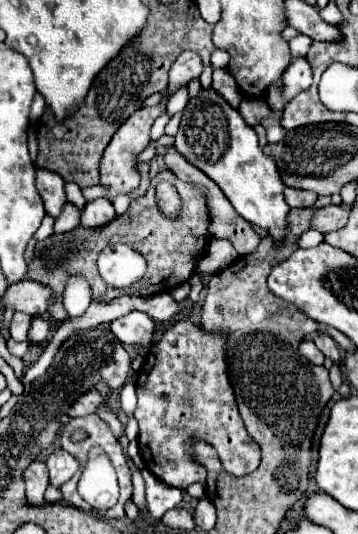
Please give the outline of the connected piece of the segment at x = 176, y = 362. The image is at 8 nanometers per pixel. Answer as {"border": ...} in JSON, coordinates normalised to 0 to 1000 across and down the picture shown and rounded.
{"border":[[[539,596],[489,603],[405,667],[383,708],[377,783],[388,790],[399,869],[466,910],[522,914],[539,903],[573,903],[573,876],[539,865],[528,850],[539,824],[570,824],[592,833],[626,878],[654,891],[684,891],[723,873],[723,831],[690,816],[634,708],[623,637],[612,629],[578,633]]]}

